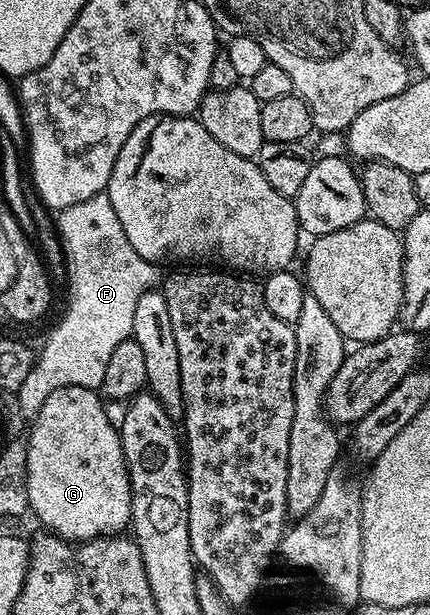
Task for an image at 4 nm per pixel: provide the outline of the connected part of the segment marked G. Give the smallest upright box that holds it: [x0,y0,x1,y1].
[26,387,130,543]

